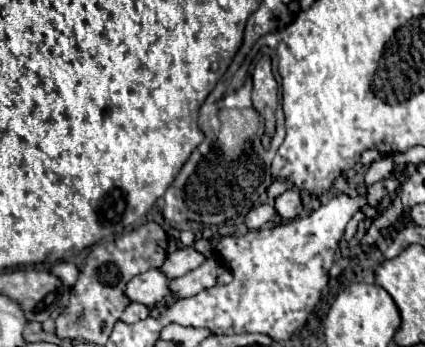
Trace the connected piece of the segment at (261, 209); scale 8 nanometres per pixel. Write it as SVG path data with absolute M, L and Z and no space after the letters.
M259 205L259 207L255 207L255 209L251 209L247 215L245 215L245 225L249 227L249 229L259 229L259 227L263 227L265 223L269 223L271 219L273 219L273 215L275 215L275 207L273 205Z

